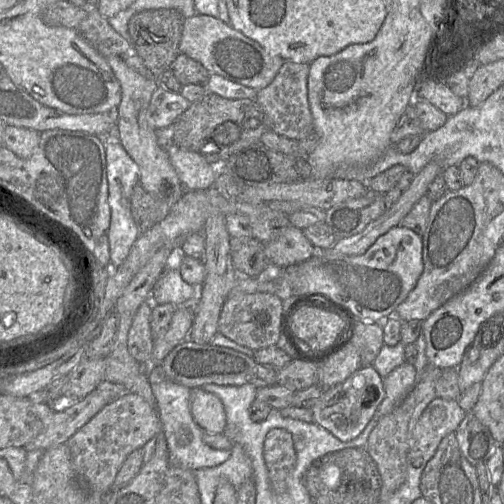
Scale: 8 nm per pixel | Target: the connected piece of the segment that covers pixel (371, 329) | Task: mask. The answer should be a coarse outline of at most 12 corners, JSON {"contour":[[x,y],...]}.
{"contour":[[357,320],[351,342],[362,367],[384,345],[381,322]]}

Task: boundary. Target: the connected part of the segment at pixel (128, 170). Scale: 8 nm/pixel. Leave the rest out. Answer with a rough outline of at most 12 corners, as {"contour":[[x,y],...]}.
{"contour":[[105,139],[111,221],[110,269],[142,234],[130,200],[138,165],[119,139]]}

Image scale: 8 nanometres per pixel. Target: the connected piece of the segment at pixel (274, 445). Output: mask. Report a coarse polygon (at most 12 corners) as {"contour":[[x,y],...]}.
{"contour":[[270,430],[263,455],[272,491],[286,494],[296,464],[291,434]]}

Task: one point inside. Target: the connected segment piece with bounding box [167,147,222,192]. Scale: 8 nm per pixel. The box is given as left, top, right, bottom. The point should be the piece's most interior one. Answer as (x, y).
(195, 173)

